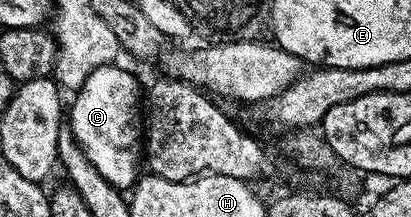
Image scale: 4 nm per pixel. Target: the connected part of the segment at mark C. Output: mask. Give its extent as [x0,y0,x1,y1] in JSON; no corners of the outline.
[67,63,142,191]

